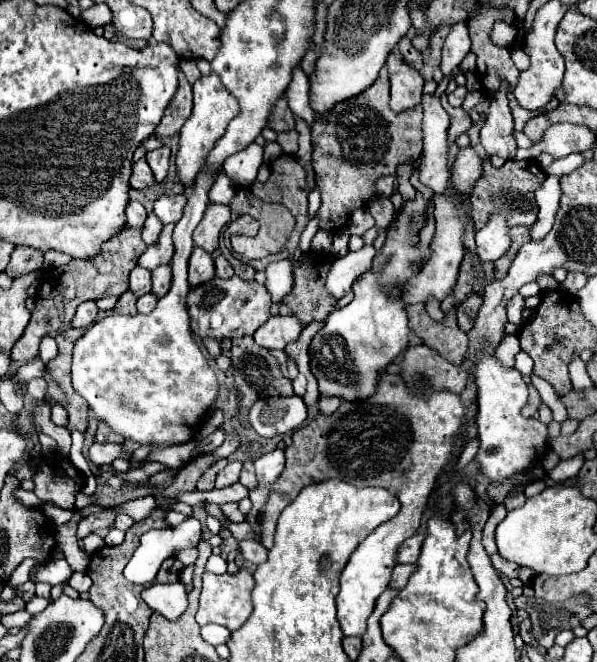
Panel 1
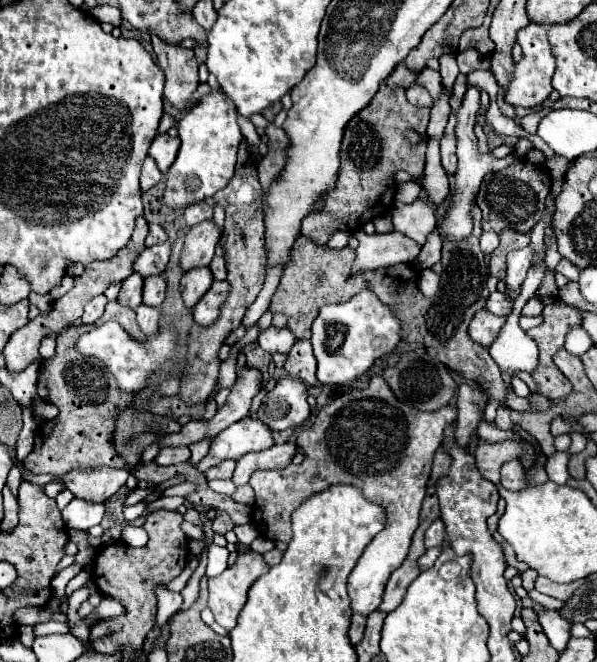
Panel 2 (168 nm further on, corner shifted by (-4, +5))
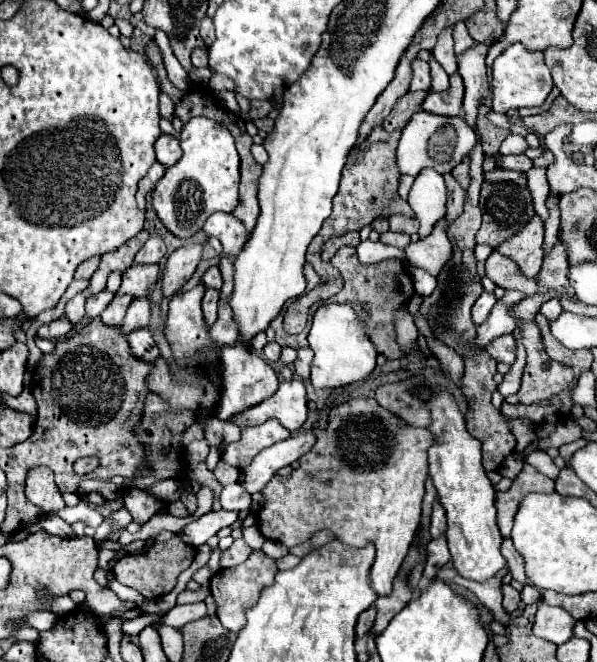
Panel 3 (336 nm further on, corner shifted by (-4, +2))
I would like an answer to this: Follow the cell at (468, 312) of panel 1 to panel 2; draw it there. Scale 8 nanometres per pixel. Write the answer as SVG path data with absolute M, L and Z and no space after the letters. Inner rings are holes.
M480 309L480 311L472 317L472 321L470 321L470 325L468 325L468 335L470 335L476 343L480 343L480 345L484 345L484 347L490 347L492 341L498 337L498 331L500 331L500 327L504 325L504 321L506 321L506 319L500 319L498 315L492 315L490 311Z

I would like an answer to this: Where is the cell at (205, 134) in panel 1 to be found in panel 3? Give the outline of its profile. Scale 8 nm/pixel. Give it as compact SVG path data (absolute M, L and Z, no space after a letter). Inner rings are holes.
M196 116L182 128L180 144L184 156L178 164L170 166L164 178L158 180L158 186L154 186L152 208L170 234L190 238L202 230L210 214L218 210L232 212L238 206L240 158L226 126L206 116Z

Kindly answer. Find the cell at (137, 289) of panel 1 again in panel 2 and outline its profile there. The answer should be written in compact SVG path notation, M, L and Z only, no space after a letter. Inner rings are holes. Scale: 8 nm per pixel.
M130 275L126 281L122 281L122 291L118 295L118 301L126 307L136 309L138 305L142 305L142 275Z

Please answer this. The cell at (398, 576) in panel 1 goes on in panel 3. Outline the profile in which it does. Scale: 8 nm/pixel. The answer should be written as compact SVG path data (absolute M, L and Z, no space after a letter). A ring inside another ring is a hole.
M432 538L428 544L428 558L424 564L424 578L432 580L436 576L436 572L450 560L450 552L448 552L448 542L446 538Z

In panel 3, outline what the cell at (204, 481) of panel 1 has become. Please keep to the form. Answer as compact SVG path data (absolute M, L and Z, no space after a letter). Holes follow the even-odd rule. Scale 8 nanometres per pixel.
M220 460L218 466L216 466L216 470L214 470L214 476L218 478L218 482L220 482L222 486L226 486L226 484L238 482L240 472L238 472L234 466L230 466L230 464L226 464L224 460Z

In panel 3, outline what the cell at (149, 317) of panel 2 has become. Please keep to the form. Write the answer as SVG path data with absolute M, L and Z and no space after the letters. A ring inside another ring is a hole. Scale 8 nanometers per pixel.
M148 328L134 330L126 340L130 342L130 354L134 354L134 358L142 358L142 362L154 362L160 354Z

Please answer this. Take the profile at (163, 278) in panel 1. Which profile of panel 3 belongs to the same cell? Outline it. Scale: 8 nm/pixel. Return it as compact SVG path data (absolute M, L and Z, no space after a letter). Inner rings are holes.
M136 298L136 300L132 300L132 304L128 308L120 330L122 330L122 334L128 336L132 330L146 328L148 320L150 320L150 302L148 302L148 298Z

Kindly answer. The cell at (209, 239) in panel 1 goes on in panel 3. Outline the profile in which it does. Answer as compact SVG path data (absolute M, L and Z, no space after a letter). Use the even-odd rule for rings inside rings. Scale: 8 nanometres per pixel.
M190 244L190 246L178 248L176 252L170 254L170 258L166 260L166 266L164 266L164 276L162 276L162 296L164 298L170 298L182 290L182 286L196 272L200 258L202 258L200 244Z

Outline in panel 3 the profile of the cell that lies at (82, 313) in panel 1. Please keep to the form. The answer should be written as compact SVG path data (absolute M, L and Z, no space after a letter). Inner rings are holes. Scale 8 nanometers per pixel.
M102 290L102 292L94 294L94 296L90 296L86 300L86 314L90 318L98 318L102 314L102 310L112 302L112 298L114 298L114 294L108 292L108 290Z

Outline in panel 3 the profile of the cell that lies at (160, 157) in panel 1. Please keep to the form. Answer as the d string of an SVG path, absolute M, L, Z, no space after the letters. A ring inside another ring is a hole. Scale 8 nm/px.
M162 134L158 140L156 140L156 160L160 164L164 164L166 168L174 166L180 158L182 158L182 150L180 150L180 140L178 136L172 136L172 134Z

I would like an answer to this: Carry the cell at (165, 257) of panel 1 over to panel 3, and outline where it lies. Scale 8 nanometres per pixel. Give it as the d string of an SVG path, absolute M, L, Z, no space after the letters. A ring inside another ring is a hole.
M132 264L122 274L122 286L118 294L128 294L132 298L146 298L154 290L156 280L158 280L158 266Z

